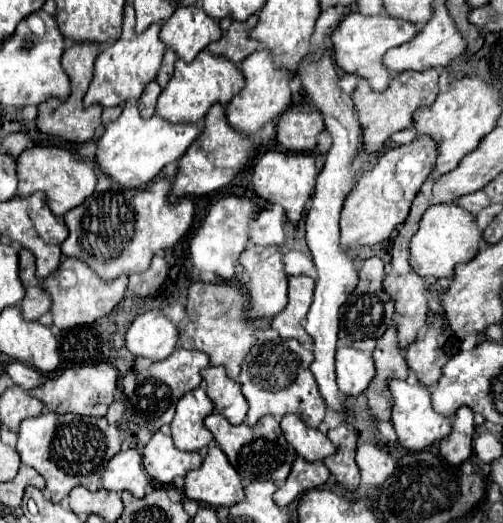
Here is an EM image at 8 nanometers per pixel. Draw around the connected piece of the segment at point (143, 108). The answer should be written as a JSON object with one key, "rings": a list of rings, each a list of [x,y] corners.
{"rings":[[[153,81],[151,85],[147,85],[143,97],[137,101],[137,107],[139,107],[139,113],[141,113],[143,119],[147,119],[147,117],[151,117],[155,113],[155,103],[157,103],[159,93],[161,93],[161,87]]]}

